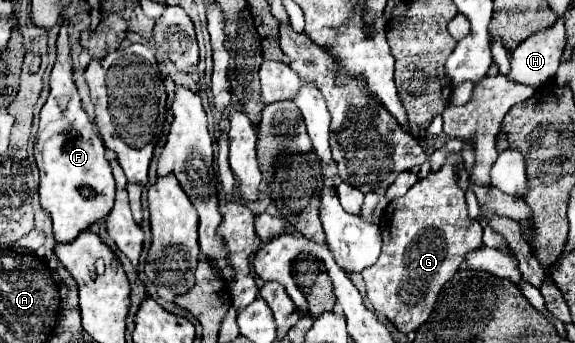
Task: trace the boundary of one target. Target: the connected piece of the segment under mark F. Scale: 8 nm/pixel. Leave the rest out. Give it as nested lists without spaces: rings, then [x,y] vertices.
[[[66,26],[60,28],[58,40],[56,40],[56,64],[50,74],[50,94],[46,104],[42,106],[40,112],[40,128],[36,134],[36,144],[34,144],[34,158],[40,170],[40,204],[44,210],[50,212],[52,222],[54,222],[54,236],[58,242],[68,242],[80,234],[80,230],[88,230],[92,222],[102,222],[108,210],[112,208],[115,200],[115,180],[112,178],[110,164],[104,156],[104,144],[96,144],[94,132],[92,132],[92,122],[88,120],[80,96],[76,92],[74,80],[72,80],[72,62],[70,62],[70,48],[68,48],[68,32]]]

